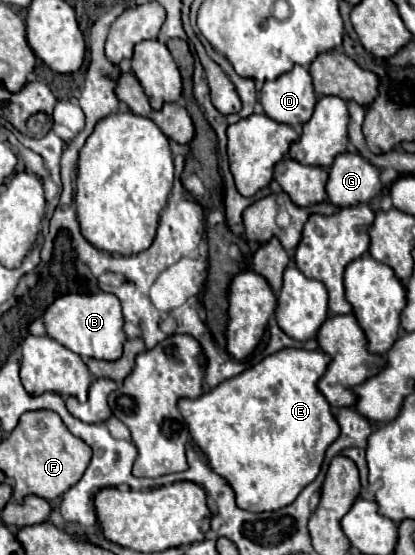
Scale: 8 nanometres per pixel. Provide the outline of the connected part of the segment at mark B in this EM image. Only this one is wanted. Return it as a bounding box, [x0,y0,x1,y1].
[44,294,126,360]

